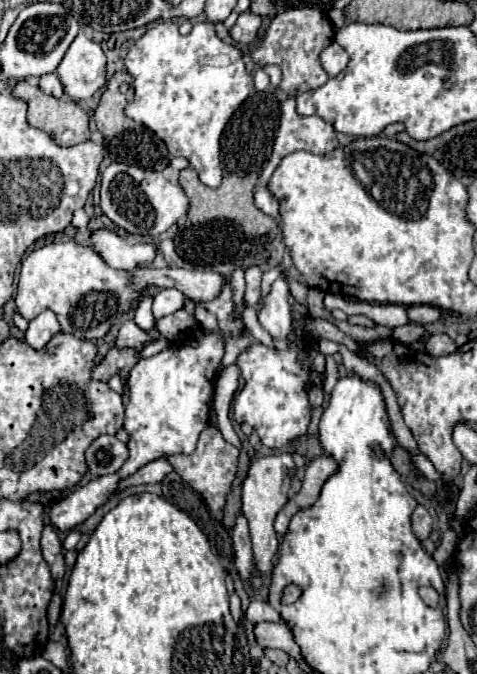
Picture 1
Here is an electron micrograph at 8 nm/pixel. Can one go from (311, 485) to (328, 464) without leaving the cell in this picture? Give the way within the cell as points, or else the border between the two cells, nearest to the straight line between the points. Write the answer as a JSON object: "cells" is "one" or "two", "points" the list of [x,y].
{"cells":"one","points":[[321,475]]}

